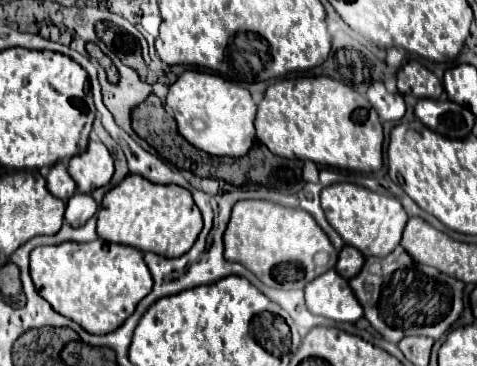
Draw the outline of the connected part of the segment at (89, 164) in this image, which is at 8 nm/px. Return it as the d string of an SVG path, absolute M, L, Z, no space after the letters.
M89 142L83 154L69 160L69 174L77 182L79 192L93 192L105 186L113 176L113 158L103 142Z

